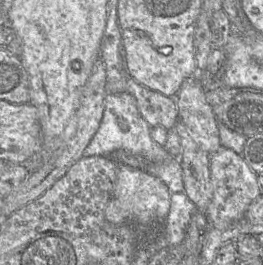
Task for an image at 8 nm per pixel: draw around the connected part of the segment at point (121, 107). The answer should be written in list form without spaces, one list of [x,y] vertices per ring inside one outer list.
[[[106,93],[104,113],[98,131],[84,150],[84,156],[112,156],[119,151],[139,155],[146,160],[144,168],[158,177],[171,193],[184,191],[183,172],[178,158],[172,157],[150,134],[150,126],[141,116],[135,99],[128,93]]]

